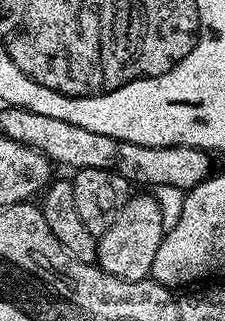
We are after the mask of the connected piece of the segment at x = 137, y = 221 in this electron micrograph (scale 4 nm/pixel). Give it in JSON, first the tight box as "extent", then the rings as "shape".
{"extent":[96,192,166,282],"shape":[[[148,192],[129,197],[126,208],[118,212],[118,220],[106,228],[104,234],[99,235],[96,243],[96,262],[100,269],[116,278],[143,282],[152,273],[154,256],[162,244],[166,229],[164,227],[162,212],[155,197]]]}

